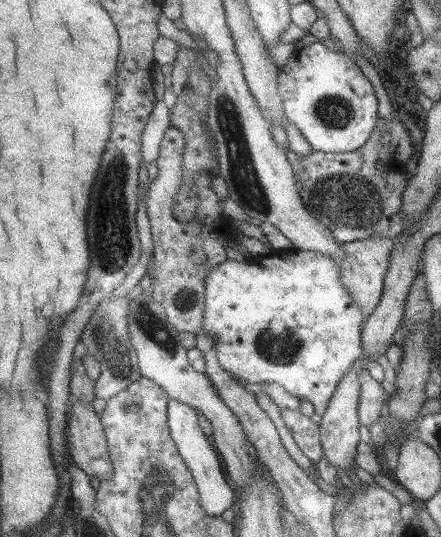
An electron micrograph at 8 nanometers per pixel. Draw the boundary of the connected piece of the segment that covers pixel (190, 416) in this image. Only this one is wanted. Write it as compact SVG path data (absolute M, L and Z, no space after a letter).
M171 398L167 400L166 418L170 436L197 486L201 511L205 515L221 516L225 510L232 509L235 495L233 495L233 489L225 481L225 475L223 475L221 461L217 457L216 449L209 444L206 435L198 426L198 414L196 410L190 408L186 403L181 403Z

